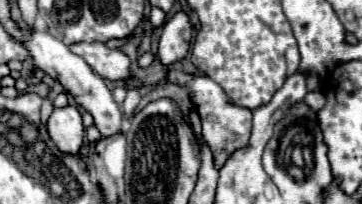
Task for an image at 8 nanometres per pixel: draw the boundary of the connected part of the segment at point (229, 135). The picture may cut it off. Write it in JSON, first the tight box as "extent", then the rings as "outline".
{"extent":[167,69,253,169],"outline":[[[171,69],[167,77],[171,83],[187,89],[191,103],[195,105],[195,111],[201,117],[201,135],[215,157],[215,169],[221,169],[227,163],[227,157],[231,157],[231,153],[235,149],[241,149],[243,145],[247,145],[247,137],[251,137],[253,111],[235,105],[227,97],[227,93],[223,93],[223,87],[217,85],[215,81],[211,81],[211,77],[207,77],[207,75],[189,75],[185,71]]]}

